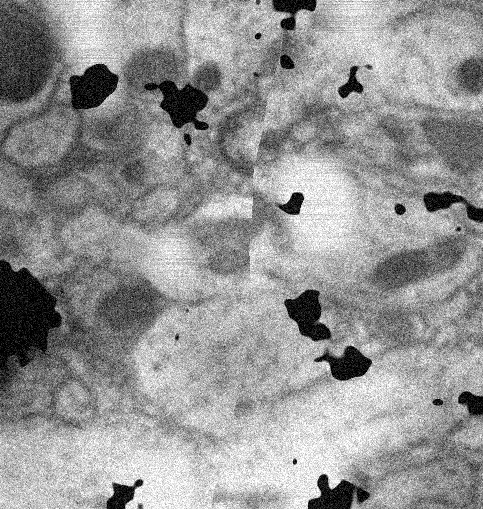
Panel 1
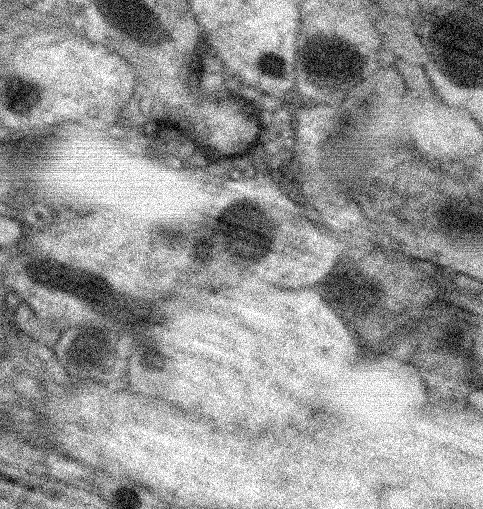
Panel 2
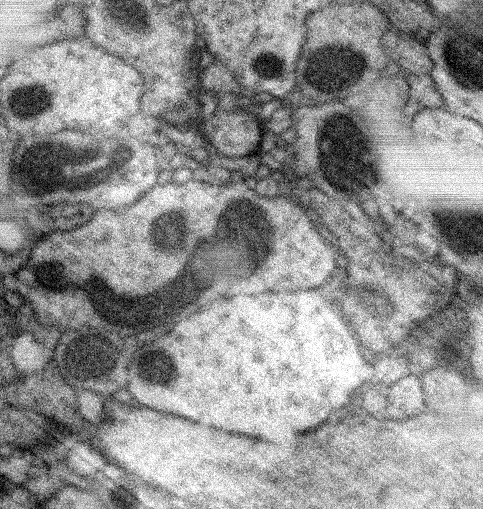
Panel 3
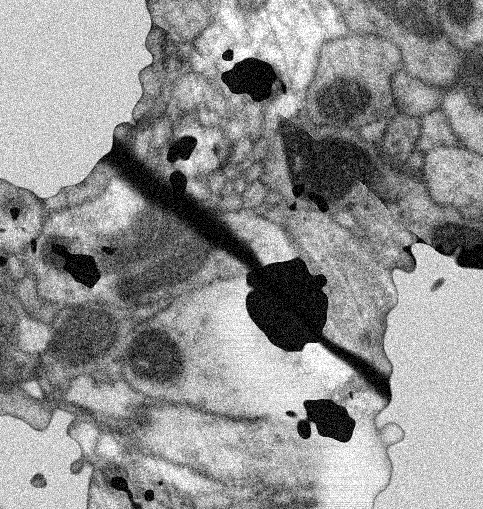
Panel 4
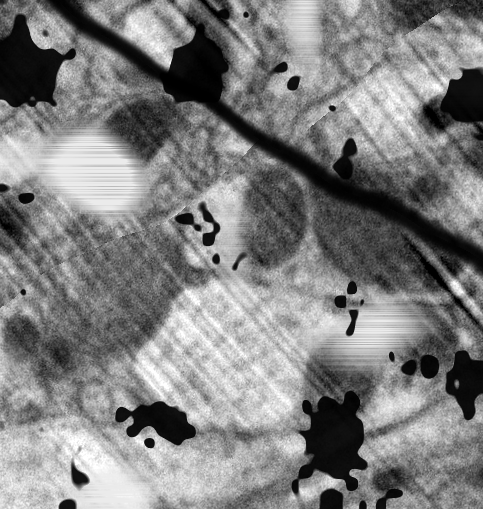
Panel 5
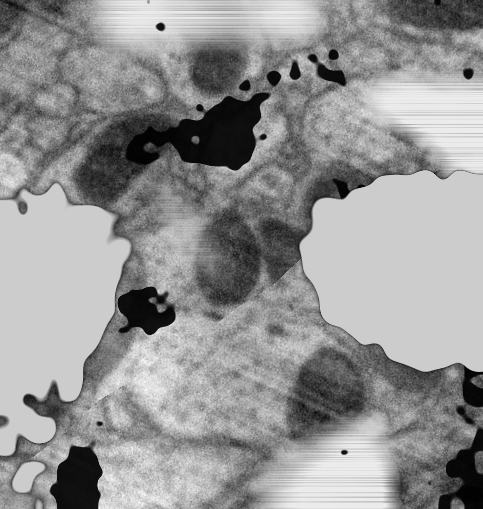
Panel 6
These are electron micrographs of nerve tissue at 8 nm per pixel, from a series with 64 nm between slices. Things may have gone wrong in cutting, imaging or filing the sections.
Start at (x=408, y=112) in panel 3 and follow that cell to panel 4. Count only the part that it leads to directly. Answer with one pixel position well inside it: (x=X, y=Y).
(x=434, y=133)

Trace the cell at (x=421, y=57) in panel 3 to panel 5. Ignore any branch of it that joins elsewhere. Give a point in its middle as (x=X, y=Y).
(x=67, y=74)

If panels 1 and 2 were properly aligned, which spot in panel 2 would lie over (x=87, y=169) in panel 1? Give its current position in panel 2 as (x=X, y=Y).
(x=393, y=154)

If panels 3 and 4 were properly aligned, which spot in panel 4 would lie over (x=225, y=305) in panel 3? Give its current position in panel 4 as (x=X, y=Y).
(x=223, y=278)

